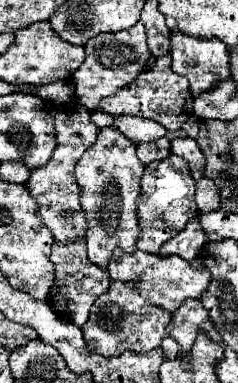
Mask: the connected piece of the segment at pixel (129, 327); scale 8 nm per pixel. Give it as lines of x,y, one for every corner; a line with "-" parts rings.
112,282
108,292
98,296
92,304
90,318
84,324
84,340
92,350
102,356
116,356
126,350
132,352
148,352
160,346
163,338
170,332
172,314
160,306
154,306
150,300
140,296
138,284
134,282

